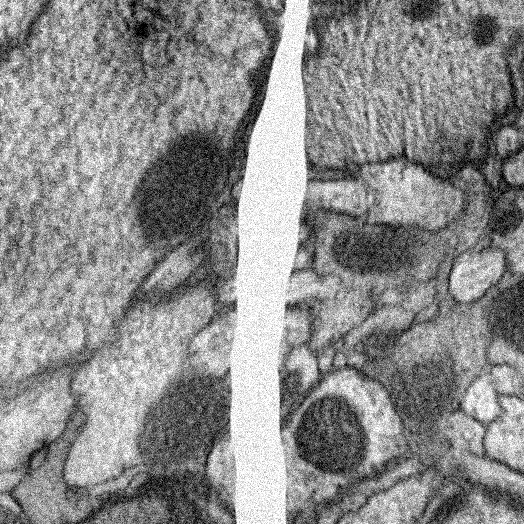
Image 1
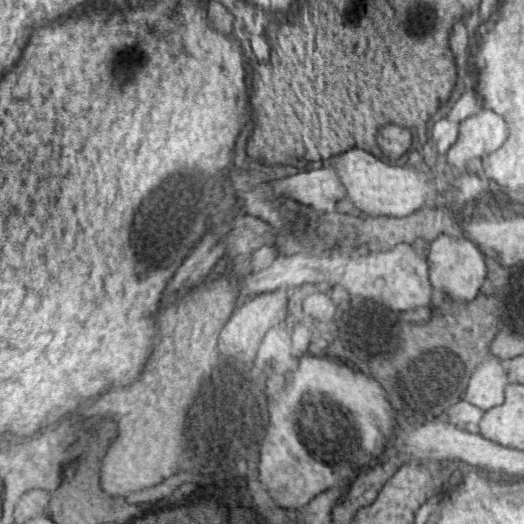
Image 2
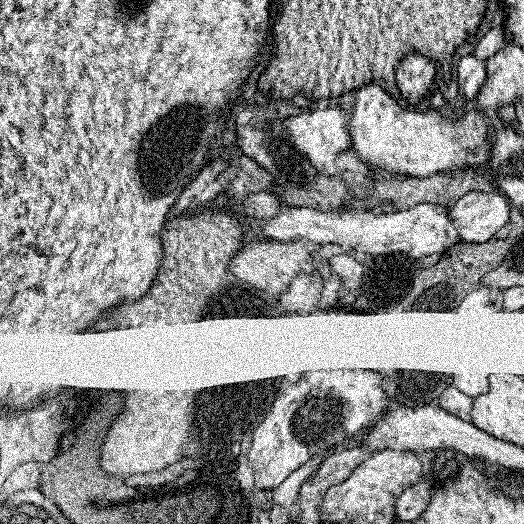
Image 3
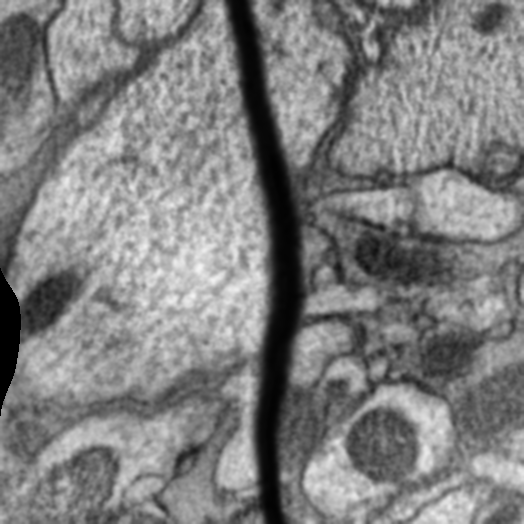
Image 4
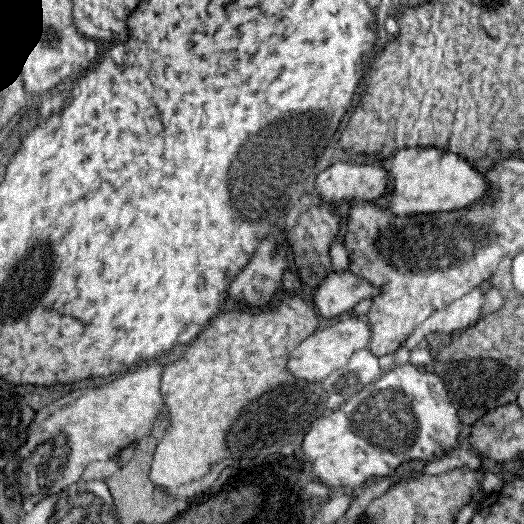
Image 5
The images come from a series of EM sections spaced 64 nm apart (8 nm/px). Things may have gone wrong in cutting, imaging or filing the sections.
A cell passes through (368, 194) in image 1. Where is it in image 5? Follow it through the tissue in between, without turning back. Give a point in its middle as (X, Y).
(343, 182)

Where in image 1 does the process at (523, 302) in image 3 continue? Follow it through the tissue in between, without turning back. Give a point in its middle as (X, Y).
(508, 381)

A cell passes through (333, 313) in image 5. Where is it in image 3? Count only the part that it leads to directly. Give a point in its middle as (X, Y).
(422, 232)

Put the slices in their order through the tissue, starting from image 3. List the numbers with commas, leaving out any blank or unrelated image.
3, 2, 4, 1, 5

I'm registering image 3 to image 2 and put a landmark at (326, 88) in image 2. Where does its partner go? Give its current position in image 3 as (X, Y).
(358, 9)

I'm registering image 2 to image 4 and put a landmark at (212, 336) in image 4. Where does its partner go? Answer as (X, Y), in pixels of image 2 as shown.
(81, 364)

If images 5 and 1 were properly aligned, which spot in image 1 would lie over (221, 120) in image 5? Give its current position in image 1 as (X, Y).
(133, 127)

